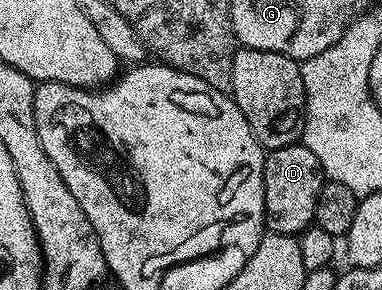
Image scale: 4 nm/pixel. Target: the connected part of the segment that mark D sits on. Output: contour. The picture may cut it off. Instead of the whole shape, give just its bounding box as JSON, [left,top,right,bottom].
[263,144,322,236]

